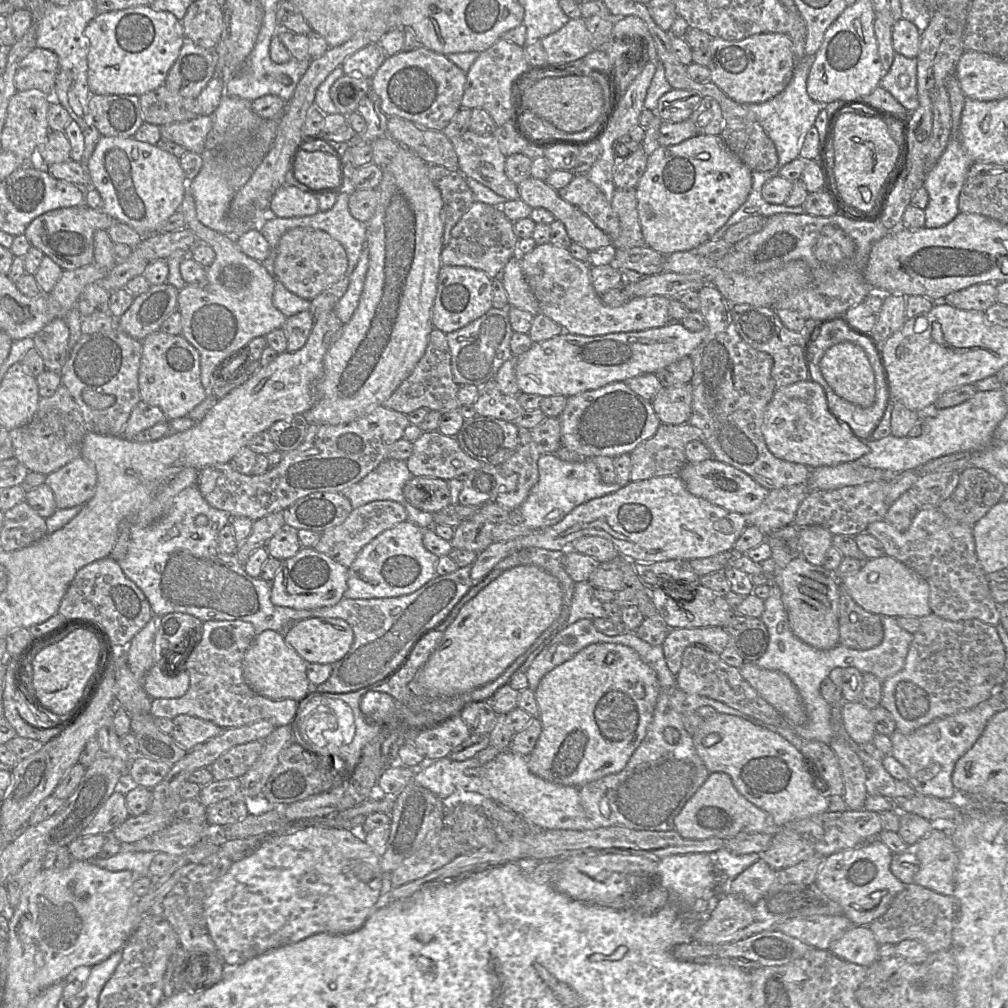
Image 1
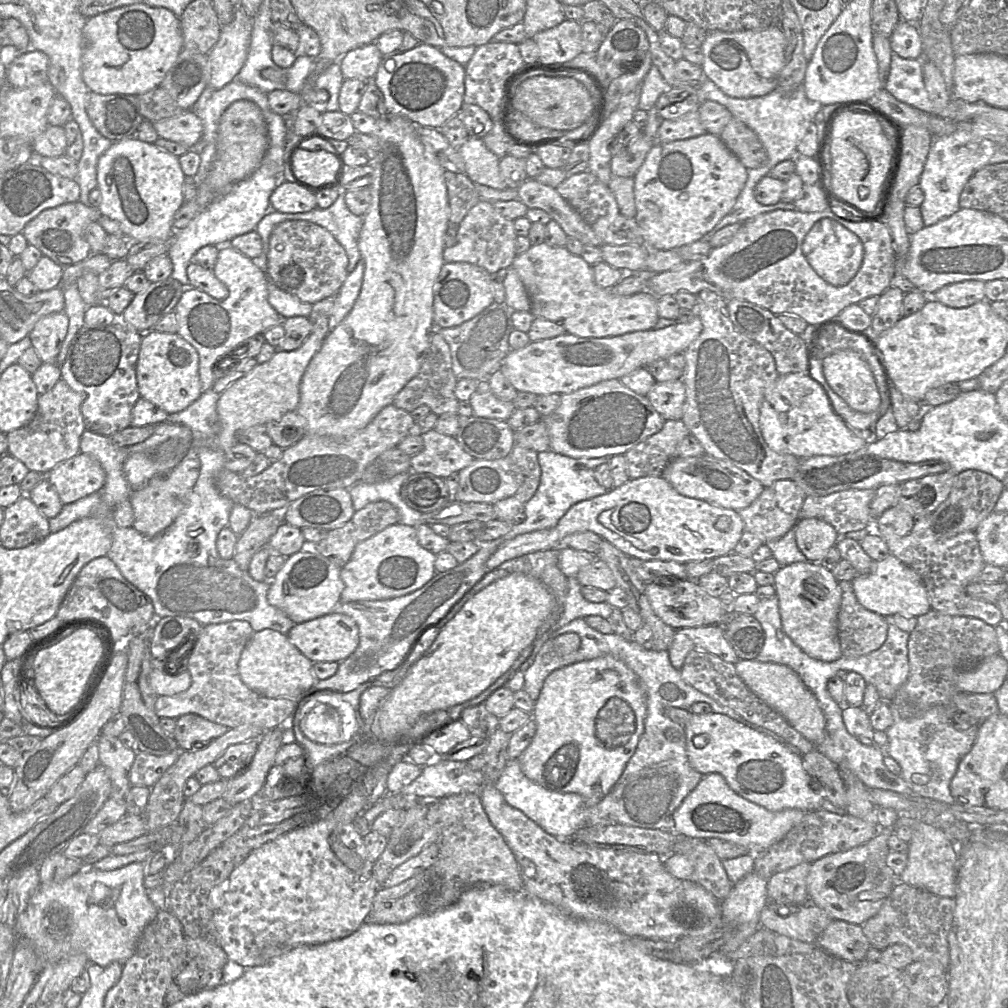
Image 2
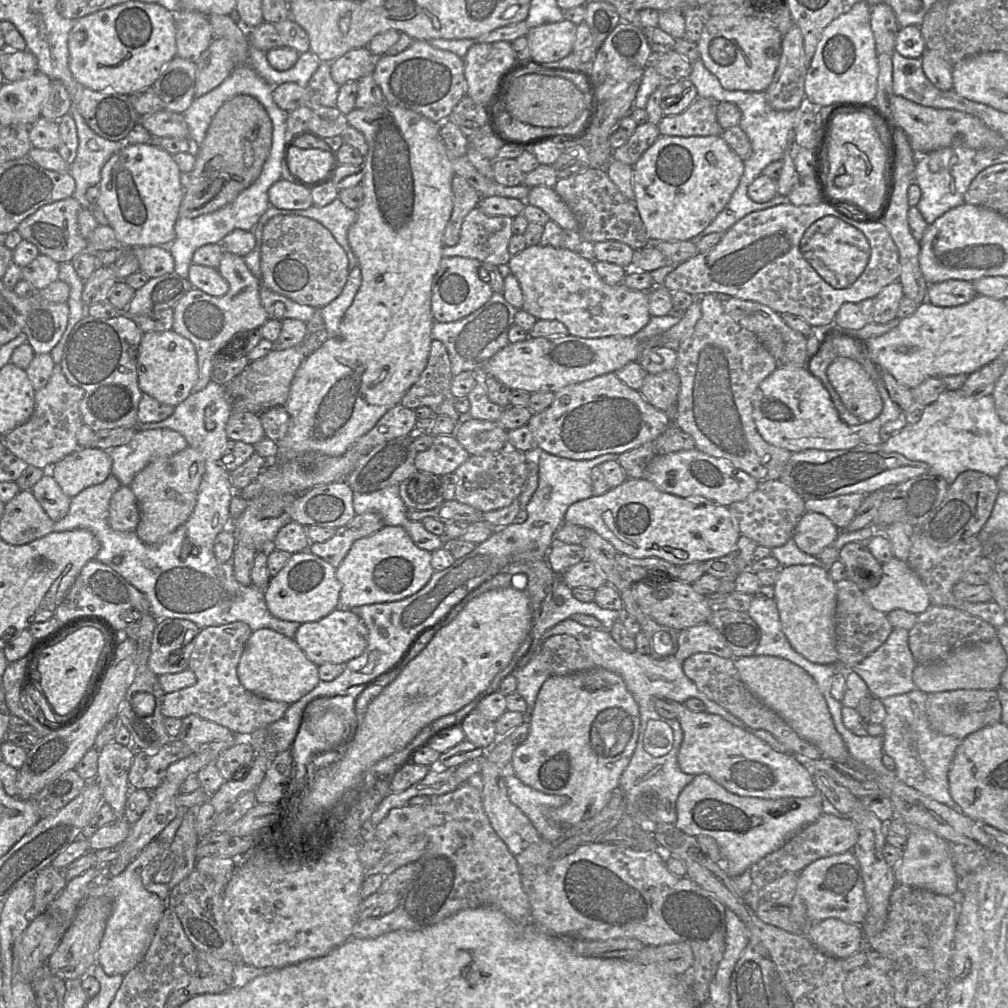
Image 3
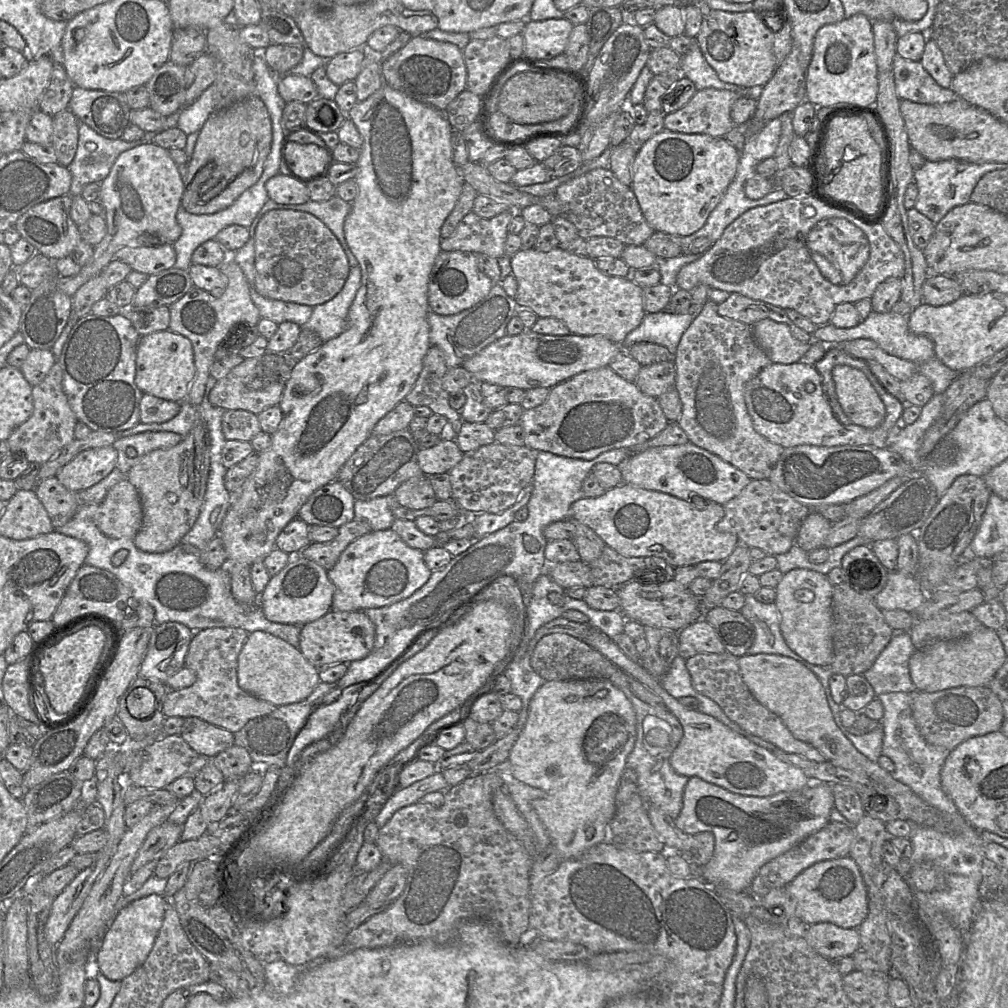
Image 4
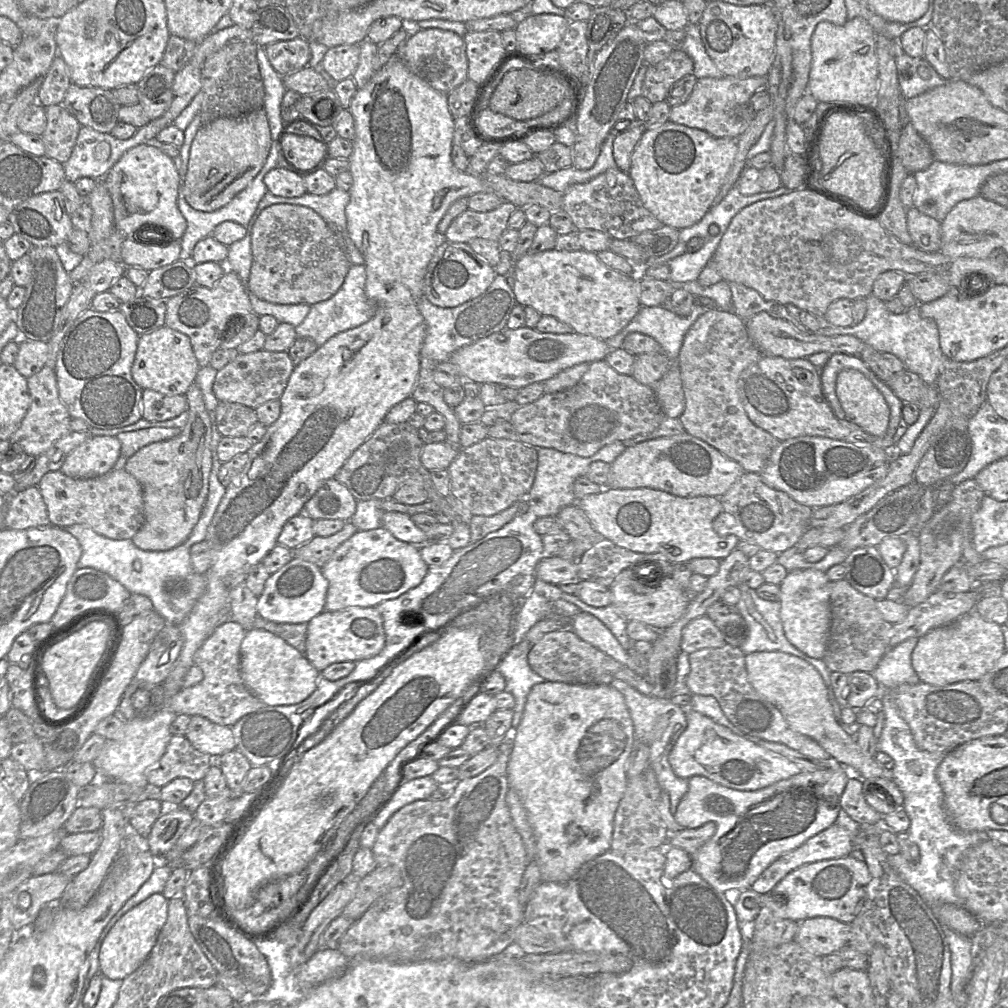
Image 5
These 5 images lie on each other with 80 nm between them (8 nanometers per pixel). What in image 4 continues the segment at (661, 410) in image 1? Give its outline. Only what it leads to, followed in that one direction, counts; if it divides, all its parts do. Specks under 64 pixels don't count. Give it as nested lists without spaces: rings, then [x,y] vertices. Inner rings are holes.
[[[664,361],[642,366],[635,384],[646,395],[658,398],[675,387],[676,368],[673,361]]]

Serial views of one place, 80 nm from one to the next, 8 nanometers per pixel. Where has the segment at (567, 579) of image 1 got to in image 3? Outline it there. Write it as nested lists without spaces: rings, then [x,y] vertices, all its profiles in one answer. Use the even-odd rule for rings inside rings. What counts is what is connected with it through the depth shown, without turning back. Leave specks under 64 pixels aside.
[[[546,559],[533,562],[514,562],[496,574],[489,580],[483,582],[476,589],[471,591],[465,598],[455,605],[448,615],[441,621],[440,625],[449,624],[473,598],[484,592],[514,587],[525,590],[530,599],[532,611],[532,626],[540,615],[542,601],[550,592],[552,585],[559,575],[555,574]]]

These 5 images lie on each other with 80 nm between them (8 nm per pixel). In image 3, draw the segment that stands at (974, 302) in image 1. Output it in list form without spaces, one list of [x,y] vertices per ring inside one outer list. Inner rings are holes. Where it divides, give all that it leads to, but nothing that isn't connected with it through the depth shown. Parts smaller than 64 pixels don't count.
[[[949,279],[928,285],[927,300],[940,307],[953,307],[971,301],[977,292],[971,281]]]

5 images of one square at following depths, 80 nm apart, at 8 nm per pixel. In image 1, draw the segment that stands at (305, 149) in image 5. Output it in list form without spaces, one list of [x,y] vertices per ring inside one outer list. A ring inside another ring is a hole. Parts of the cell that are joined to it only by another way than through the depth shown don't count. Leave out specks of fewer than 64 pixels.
[[[299,148],[292,162],[292,173],[300,183],[320,188],[338,183],[338,161],[329,153],[303,151]]]

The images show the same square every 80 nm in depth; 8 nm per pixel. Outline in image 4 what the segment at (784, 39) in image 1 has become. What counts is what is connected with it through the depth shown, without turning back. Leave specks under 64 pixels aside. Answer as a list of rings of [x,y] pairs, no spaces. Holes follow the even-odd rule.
[[[704,10],[704,18],[695,40],[721,81],[746,90],[759,90],[768,83],[777,69],[773,53],[774,36],[775,33],[758,12]]]

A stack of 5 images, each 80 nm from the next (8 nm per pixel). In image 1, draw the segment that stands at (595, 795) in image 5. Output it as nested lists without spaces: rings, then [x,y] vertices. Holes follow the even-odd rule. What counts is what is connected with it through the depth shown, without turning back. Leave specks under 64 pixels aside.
[[[595,643],[583,648],[572,659],[556,666],[544,675],[534,692],[539,706],[538,718],[542,725],[542,731],[535,747],[530,754],[526,756],[529,770],[534,775],[549,782],[580,788],[587,783],[607,775],[618,773],[626,766],[630,757],[644,739],[652,720],[659,695],[659,682],[656,672],[645,663],[640,655],[631,647],[616,643]]]

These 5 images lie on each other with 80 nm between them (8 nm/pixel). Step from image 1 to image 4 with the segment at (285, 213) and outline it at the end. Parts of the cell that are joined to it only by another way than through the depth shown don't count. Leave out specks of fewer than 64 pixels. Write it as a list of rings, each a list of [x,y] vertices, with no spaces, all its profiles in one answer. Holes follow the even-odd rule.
[[[278,173],[266,182],[269,199],[279,204],[304,204],[310,200],[308,187],[297,177]]]

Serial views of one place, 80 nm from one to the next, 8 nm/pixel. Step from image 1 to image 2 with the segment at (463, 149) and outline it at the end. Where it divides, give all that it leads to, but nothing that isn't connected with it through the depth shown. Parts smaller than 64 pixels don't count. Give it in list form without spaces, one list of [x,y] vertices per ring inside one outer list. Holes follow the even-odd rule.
[[[468,137],[458,152],[465,162],[465,174],[475,184],[497,190],[508,188],[500,173],[500,158],[485,146],[481,138]]]

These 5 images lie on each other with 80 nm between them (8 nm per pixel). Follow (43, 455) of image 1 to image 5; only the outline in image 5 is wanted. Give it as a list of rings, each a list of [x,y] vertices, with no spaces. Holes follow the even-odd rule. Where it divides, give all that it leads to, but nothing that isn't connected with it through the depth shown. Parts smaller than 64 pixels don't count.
[[[44,366],[38,373],[27,378],[30,406],[20,427],[10,437],[12,452],[24,452],[38,457],[47,451],[54,442],[71,431],[70,416],[58,393],[57,378],[53,367]]]

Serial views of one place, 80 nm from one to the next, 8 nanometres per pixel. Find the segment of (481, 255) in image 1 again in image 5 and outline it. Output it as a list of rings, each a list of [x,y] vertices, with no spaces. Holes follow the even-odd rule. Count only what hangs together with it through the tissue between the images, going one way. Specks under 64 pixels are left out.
[[[503,201],[499,207],[489,212],[481,213],[467,209],[453,220],[444,240],[468,244],[475,238],[483,238],[498,242],[503,232],[508,229],[508,219],[517,209],[520,208],[507,201]]]

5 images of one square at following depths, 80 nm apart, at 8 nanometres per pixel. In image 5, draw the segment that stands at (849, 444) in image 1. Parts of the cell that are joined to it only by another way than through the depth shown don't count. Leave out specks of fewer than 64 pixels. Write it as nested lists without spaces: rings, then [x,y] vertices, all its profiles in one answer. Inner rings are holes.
[[[762,355],[738,379],[742,405],[753,424],[780,442],[799,436],[846,440],[849,429],[836,418],[822,393],[820,370],[808,358],[785,359]]]

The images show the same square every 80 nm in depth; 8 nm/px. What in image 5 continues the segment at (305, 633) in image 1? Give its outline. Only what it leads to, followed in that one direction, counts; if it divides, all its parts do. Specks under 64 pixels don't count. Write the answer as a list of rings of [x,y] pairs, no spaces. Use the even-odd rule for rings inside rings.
[[[349,607],[339,611],[323,611],[307,623],[307,660],[321,673],[333,663],[371,658],[383,649],[385,632],[377,607]]]

